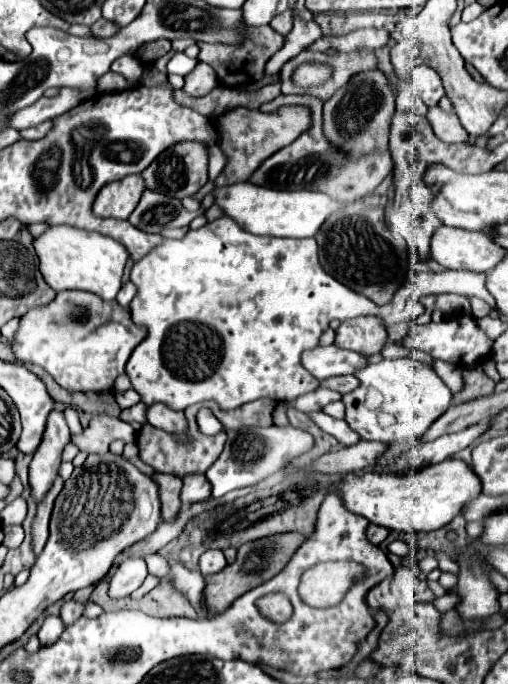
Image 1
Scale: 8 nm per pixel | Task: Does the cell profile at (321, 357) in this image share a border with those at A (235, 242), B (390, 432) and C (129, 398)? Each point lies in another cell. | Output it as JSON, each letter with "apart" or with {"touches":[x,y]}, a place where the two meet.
{"A":{"touches":[305,367]},"B":{"touches":[359,367]},"C":"apart"}

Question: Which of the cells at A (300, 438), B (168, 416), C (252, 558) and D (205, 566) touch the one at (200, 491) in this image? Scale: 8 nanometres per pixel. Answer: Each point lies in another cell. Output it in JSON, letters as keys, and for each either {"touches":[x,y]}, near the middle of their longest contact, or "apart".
{"A":{"touches":[208,484]},"B":"apart","C":"apart","D":"apart"}

